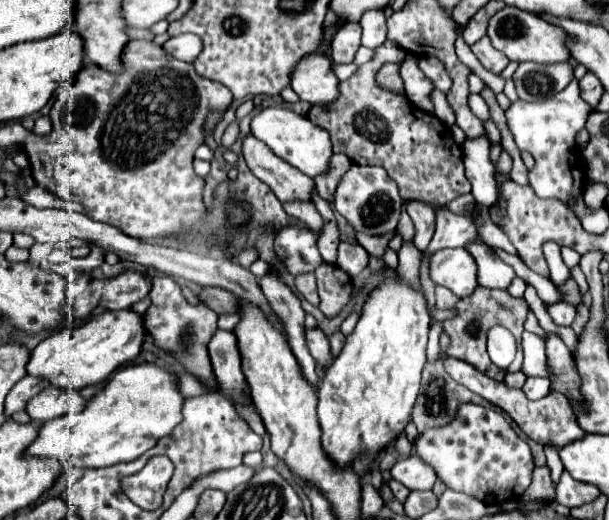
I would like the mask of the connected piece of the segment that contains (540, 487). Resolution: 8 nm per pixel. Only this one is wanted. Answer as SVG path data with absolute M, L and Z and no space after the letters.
M548 466L534 468L532 486L528 488L528 494L524 494L524 498L520 498L520 502L528 502L528 500L554 500L554 486L550 480Z

